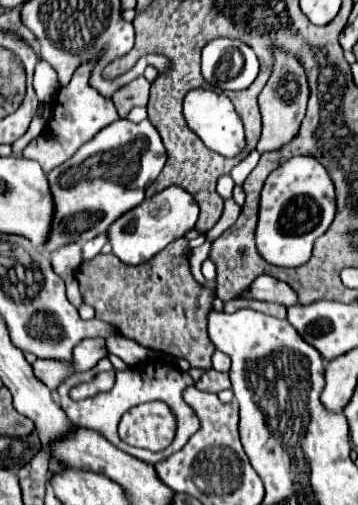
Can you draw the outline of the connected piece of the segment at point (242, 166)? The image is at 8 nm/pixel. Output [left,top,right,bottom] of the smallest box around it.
[230,149,260,185]

